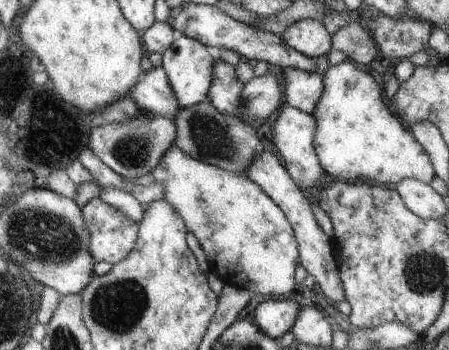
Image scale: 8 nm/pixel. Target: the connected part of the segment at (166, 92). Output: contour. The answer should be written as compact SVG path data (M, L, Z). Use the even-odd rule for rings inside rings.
M162 66L145 71L129 91L129 98L148 115L158 114L175 119L177 111L182 109Z

